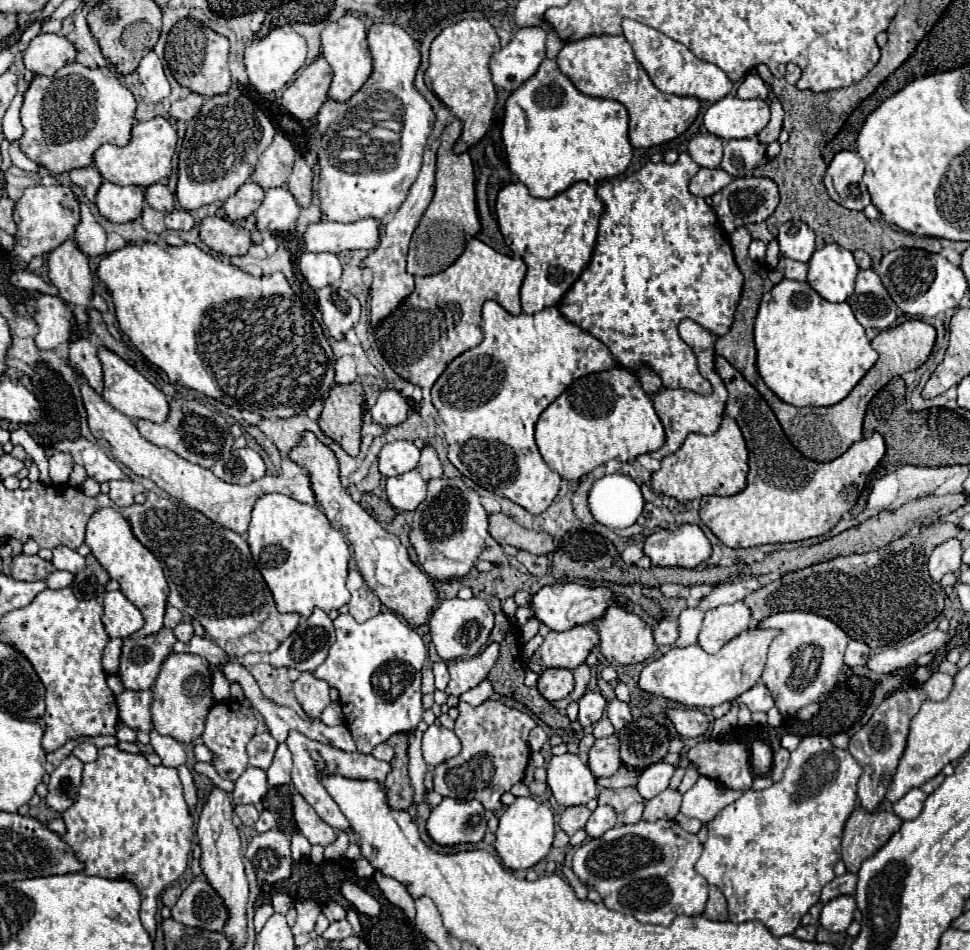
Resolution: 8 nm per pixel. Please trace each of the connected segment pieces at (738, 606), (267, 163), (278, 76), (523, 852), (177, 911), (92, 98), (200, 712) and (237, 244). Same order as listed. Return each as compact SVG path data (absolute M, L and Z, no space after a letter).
M743 601L709 609L705 613L705 621L699 633L699 645L707 653L717 653L727 641L745 631L749 623L751 623L751 611Z
M277 133L273 143L259 157L259 163L255 165L251 181L259 183L263 189L281 187L287 181L287 177L291 175L295 157L297 157L297 151L295 151L293 143L287 137L283 137L281 133Z
M275 27L267 37L253 41L245 49L245 67L247 67L249 83L259 93L275 93L295 77L295 73L303 67L305 57L307 57L305 39L291 27Z
M517 797L515 803L509 805L501 815L499 829L495 835L497 835L495 851L501 857L501 863L511 871L525 871L537 865L551 851L551 843L555 835L553 813L547 805L535 801L533 797Z
M195 879L171 909L173 919L207 931L223 931L229 915L221 895L205 881Z
M69 63L61 67L53 77L35 75L21 107L21 123L25 127L23 137L19 139L19 149L37 165L51 171L51 175L69 173L73 169L93 165L93 153L103 143L115 143L119 147L131 141L131 129L137 123L135 119L137 101L133 93L117 81L117 75L109 69L89 69L81 63Z
M171 653L159 671L153 685L153 725L161 735L169 735L181 743L191 743L203 733L205 717L213 705L211 695L211 667L209 663L191 653Z
M205 217L201 223L201 241L221 255L247 255L253 245L245 227L223 217Z

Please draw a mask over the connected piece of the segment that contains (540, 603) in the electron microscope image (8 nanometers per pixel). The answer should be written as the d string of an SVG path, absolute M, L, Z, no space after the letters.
M557 583L545 585L535 595L531 595L531 611L541 623L545 623L553 631L567 631L581 623L591 623L601 617L605 609L613 603L613 593L607 587L585 587L579 583Z

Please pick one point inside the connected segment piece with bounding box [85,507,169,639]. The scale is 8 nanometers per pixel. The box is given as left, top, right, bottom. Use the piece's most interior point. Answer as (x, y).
(109, 537)

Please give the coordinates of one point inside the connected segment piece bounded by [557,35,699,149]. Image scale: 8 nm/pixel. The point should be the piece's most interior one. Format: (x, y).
(604, 66)

